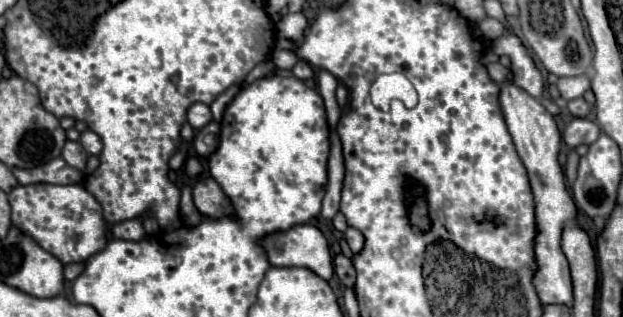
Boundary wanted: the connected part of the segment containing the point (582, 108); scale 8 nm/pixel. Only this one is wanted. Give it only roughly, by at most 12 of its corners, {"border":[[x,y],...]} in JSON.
{"border":[[585,98],[571,100],[567,108],[573,116],[585,118],[591,104]]}

